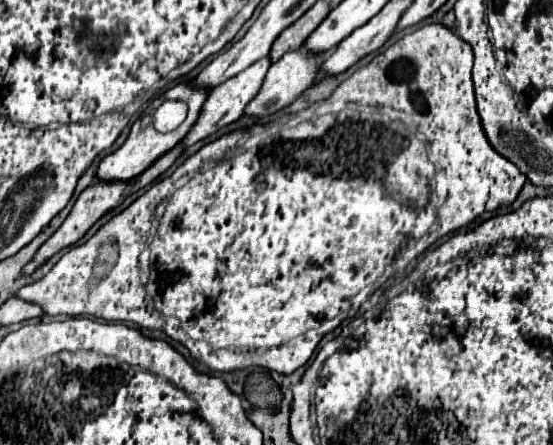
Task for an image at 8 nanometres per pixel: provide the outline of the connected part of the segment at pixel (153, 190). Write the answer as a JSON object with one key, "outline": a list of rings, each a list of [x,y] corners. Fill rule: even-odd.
{"outline":[[[427,24],[427,26],[423,26],[423,28],[419,28],[419,30],[415,30],[415,32],[413,32],[413,34],[407,34],[407,36],[403,36],[403,38],[401,38],[401,40],[397,40],[397,42],[395,42],[395,44],[393,44],[393,46],[389,46],[389,48],[387,48],[387,50],[385,50],[385,52],[381,52],[381,54],[379,54],[379,56],[375,56],[375,58],[373,58],[373,60],[371,60],[371,62],[369,62],[369,64],[367,64],[367,66],[363,66],[363,68],[359,68],[359,70],[357,70],[357,72],[355,72],[355,74],[353,74],[353,76],[351,76],[351,78],[349,78],[349,80],[345,80],[345,82],[343,82],[343,84],[341,84],[341,86],[339,86],[339,90],[337,90],[337,92],[335,92],[335,94],[333,94],[333,96],[331,96],[331,100],[327,100],[327,102],[321,102],[321,104],[315,104],[315,108],[317,108],[317,110],[315,110],[315,118],[313,118],[313,116],[309,116],[309,118],[307,118],[307,116],[291,116],[291,118],[287,118],[287,120],[277,120],[277,122],[273,122],[273,124],[267,124],[267,126],[255,126],[255,128],[253,128],[253,130],[251,130],[251,132],[231,132],[231,133],[228,133],[228,134],[226,134],[226,135],[224,135],[224,136],[222,136],[222,137],[220,137],[220,138],[219,138],[219,139],[217,139],[217,140],[215,140],[215,141],[213,141],[213,142],[211,142],[211,143],[208,143],[208,144],[206,144],[206,145],[205,145],[205,146],[203,146],[203,147],[202,147],[202,148],[201,148],[201,149],[200,149],[200,150],[199,150],[199,151],[197,151],[197,152],[196,152],[196,153],[195,153],[195,154],[193,154],[193,155],[192,155],[192,156],[190,156],[190,157],[189,157],[189,158],[187,158],[187,159],[186,159],[186,160],[185,160],[185,161],[184,161],[184,162],[183,162],[183,163],[182,163],[182,164],[181,164],[181,165],[180,165],[180,166],[179,166],[179,167],[178,167],[178,168],[177,168],[177,169],[176,169],[176,170],[175,170],[175,172],[174,172],[174,173],[173,173],[173,174],[172,174],[172,175],[171,175],[171,176],[169,176],[169,177],[167,177],[167,178],[165,178],[165,179],[162,179],[162,180],[161,180],[161,181],[159,181],[159,182],[156,182],[156,183],[154,183],[154,184],[153,184],[153,185],[152,185],[152,186],[151,186],[151,187],[150,187],[150,189],[149,189],[149,190],[148,190],[148,191],[146,191],[146,192],[145,192],[145,194],[143,194],[143,196],[139,196],[139,198],[137,198],[137,200],[135,200],[135,202],[133,202],[133,204],[131,204],[131,206],[129,206],[129,208],[125,208],[125,210],[123,210],[123,212],[121,212],[121,214],[119,214],[119,216],[115,216],[115,218],[113,218],[113,220],[109,220],[109,222],[107,222],[107,224],[105,224],[105,226],[103,226],[103,228],[99,228],[99,232],[97,232],[97,234],[95,234],[95,236],[93,236],[93,238],[89,238],[89,240],[87,240],[87,242],[85,242],[85,244],[83,244],[83,246],[77,246],[77,248],[71,248],[71,250],[69,250],[69,252],[67,252],[67,254],[63,254],[63,256],[61,256],[61,260],[59,260],[59,262],[57,262],[57,264],[55,264],[55,266],[53,266],[53,270],[51,270],[51,272],[49,272],[49,274],[47,274],[47,276],[45,276],[45,278],[43,278],[43,280],[39,280],[39,282],[35,282],[35,284],[29,284],[29,286],[23,286],[23,288],[21,288],[21,290],[19,290],[19,292],[17,292],[17,296],[19,296],[19,298],[21,298],[21,300],[27,300],[27,302],[35,302],[35,304],[39,304],[39,306],[41,306],[41,308],[43,308],[43,310],[45,310],[45,314],[51,314],[51,316],[55,316],[55,314],[67,314],[67,316],[81,316],[81,314],[89,314],[89,316],[95,316],[95,318],[101,318],[101,320],[107,320],[107,322],[135,322],[135,324],[139,324],[139,326],[143,326],[143,328],[155,328],[155,330],[163,330],[163,332],[165,332],[165,334],[166,334],[166,335],[167,335],[167,337],[169,337],[169,338],[171,338],[171,339],[172,339],[172,340],[175,340],[175,341],[178,341],[178,342],[181,342],[181,344],[183,344],[183,345],[184,345],[184,346],[185,346],[185,347],[187,347],[187,348],[188,348],[188,350],[189,350],[189,352],[191,352],[191,354],[193,354],[193,358],[195,358],[195,360],[199,360],[199,362],[203,362],[203,364],[207,364],[207,366],[209,366],[209,368],[211,368],[211,370],[219,370],[219,372],[231,372],[231,370],[239,370],[239,368],[249,368],[249,366],[261,366],[261,368],[269,368],[269,370],[275,370],[275,372],[281,372],[281,374],[291,374],[291,372],[295,372],[295,370],[297,370],[297,368],[301,368],[301,366],[305,366],[305,362],[307,362],[307,360],[309,360],[309,358],[311,358],[311,354],[313,354],[313,350],[315,350],[315,346],[317,346],[317,344],[319,344],[319,340],[322,340],[322,338],[323,338],[323,337],[324,337],[324,336],[325,336],[325,334],[328,334],[328,333],[331,333],[331,332],[333,332],[333,331],[334,331],[334,329],[335,329],[335,328],[337,328],[337,327],[338,327],[338,326],[339,326],[339,325],[340,325],[340,324],[341,324],[341,323],[342,323],[342,322],[343,322],[343,321],[344,321],[344,320],[345,320],[345,319],[347,319],[347,318],[345,318],[345,316],[349,316],[349,314],[347,314],[347,312],[345,312],[345,310],[347,310],[347,308],[349,308],[349,304],[351,304],[351,298],[353,298],[353,296],[355,296],[355,294],[357,294],[357,292],[359,292],[359,290],[361,290],[361,288],[365,288],[365,286],[367,286],[367,284],[373,284],[373,286],[375,286],[375,288],[373,288],[373,292],[374,292],[374,291],[375,291],[375,290],[376,290],[376,289],[377,289],[377,288],[379,288],[379,287],[380,287],[380,286],[382,286],[382,285],[383,285],[383,282],[385,282],[385,280],[389,280],[389,279],[392,279],[392,278],[394,278],[394,277],[395,277],[395,276],[396,276],[396,274],[398,274],[398,273],[402,273],[402,272],[403,272],[403,268],[405,268],[405,266],[408,266],[408,265],[410,265],[410,263],[411,263],[411,262],[413,262],[413,260],[415,260],[415,259],[417,259],[417,258],[418,258],[418,257],[419,257],[419,256],[420,256],[420,255],[421,255],[421,254],[423,254],[423,252],[425,252],[425,250],[427,250],[427,248],[429,248],[429,246],[431,246],[431,244],[433,244],[433,242],[435,242],[435,240],[437,240],[437,238],[441,238],[441,236],[445,236],[445,234],[449,234],[449,232],[453,232],[453,230],[457,230],[457,228],[461,228],[461,226],[467,226],[467,224],[469,224],[469,222],[471,222],[471,220],[475,220],[475,218],[477,218],[477,216],[479,216],[479,214],[483,214],[483,212],[491,212],[491,210],[495,210],[495,208],[499,208],[499,206],[507,206],[507,204],[511,204],[511,202],[513,202],[513,200],[515,200],[515,198],[517,198],[517,194],[519,194],[519,190],[521,190],[521,186],[523,186],[523,184],[525,184],[525,182],[527,182],[527,178],[525,178],[525,176],[523,176],[523,174],[521,174],[521,172],[519,172],[519,170],[517,170],[517,168],[515,168],[515,166],[513,166],[513,164],[511,164],[511,162],[509,162],[509,160],[505,160],[505,158],[503,158],[503,156],[501,156],[501,154],[497,154],[497,152],[495,152],[495,150],[493,150],[493,148],[491,148],[491,146],[489,146],[489,142],[487,142],[487,140],[485,140],[485,134],[483,134],[483,132],[481,132],[481,122],[479,122],[479,116],[477,116],[477,108],[475,108],[475,94],[473,94],[473,82],[471,82],[471,66],[473,66],[473,52],[471,52],[471,48],[469,48],[469,46],[467,46],[467,44],[465,44],[465,42],[463,42],[463,40],[461,40],[461,38],[459,38],[459,36],[457,36],[457,34],[455,34],[455,32],[451,32],[451,30],[449,30],[449,28],[445,28],[445,26],[441,26],[441,24]],[[335,115],[337,115],[337,116],[339,116],[339,115],[340,115],[340,116],[341,116],[341,115],[342,115],[342,116],[345,116],[345,117],[346,117],[346,120],[345,120],[345,124],[343,124],[343,126],[339,126],[339,128],[335,128],[335,132],[329,132],[329,130],[327,130],[327,126],[325,126],[325,124],[331,124],[331,118],[333,118],[333,116],[335,116]],[[253,134],[255,134],[255,136],[257,136],[257,138],[255,138],[255,142],[251,142],[251,144],[245,144],[245,146],[241,146],[241,144],[243,144],[243,142],[245,142],[245,140],[247,140],[247,138],[249,138],[249,136],[253,136]],[[229,148],[237,148],[237,152],[235,152],[235,156],[233,156],[233,158],[231,158],[231,160],[229,160],[229,162],[219,162],[219,164],[217,164],[217,166],[215,166],[215,168],[213,168],[213,170],[209,170],[209,172],[205,172],[205,174],[201,174],[201,172],[199,172],[199,171],[200,171],[200,170],[201,170],[201,169],[202,169],[202,168],[203,168],[203,166],[204,166],[204,161],[207,161],[207,160],[208,160],[208,161],[211,161],[211,160],[212,160],[212,161],[213,161],[213,162],[217,162],[217,161],[219,161],[219,160],[221,160],[221,159],[229,159],[229,158],[230,158],[230,157],[231,157],[231,156],[229,156]],[[183,176],[188,176],[188,178],[189,178],[189,179],[190,179],[190,178],[192,178],[192,177],[193,177],[193,180],[187,180],[187,182],[185,182],[185,186],[183,186],[183,188],[179,188],[179,190],[175,190],[175,189],[176,189],[176,184],[175,184],[175,183],[176,183],[176,182],[177,182],[177,180],[179,180],[179,178],[181,178],[181,177],[183,177]],[[437,195],[443,195],[443,199],[444,199],[444,201],[443,201],[443,204],[442,204],[442,205],[441,205],[441,208],[439,208],[439,212],[437,212],[437,222],[435,222],[435,206],[433,206],[433,204],[435,204],[435,200],[437,200]],[[171,196],[173,196],[173,200],[171,200],[171,204],[169,204],[169,206],[167,206],[167,212],[165,212],[165,214],[163,214],[163,216],[161,216],[161,226],[159,226],[159,230],[157,230],[157,236],[155,236],[155,240],[153,240],[153,244],[151,244],[151,258],[153,258],[153,264],[151,264],[151,266],[153,266],[153,270],[151,270],[151,272],[155,272],[155,274],[151,274],[151,276],[149,276],[149,282],[147,282],[147,292],[145,292],[145,284],[143,284],[143,282],[141,282],[141,272],[139,272],[139,254],[141,254],[141,252],[143,252],[143,248],[145,248],[145,240],[147,240],[147,236],[149,236],[149,228],[151,228],[151,222],[153,222],[153,218],[155,218],[155,216],[157,216],[157,214],[161,214],[161,212],[163,212],[163,208],[165,208],[165,202],[167,202],[167,200],[169,200],[169,198],[171,198]],[[433,222],[435,222],[435,224],[437,224],[437,228],[435,228],[435,230],[433,230],[433,232],[431,232],[431,234],[427,234],[427,232],[429,232],[429,228],[431,228],[431,226],[433,226]],[[423,234],[427,234],[427,236],[425,236],[425,240],[423,240],[423,242],[419,242],[419,244],[415,244],[415,246],[413,246],[413,247],[411,247],[411,246],[409,246],[409,245],[408,245],[408,246],[406,246],[406,247],[404,247],[404,248],[402,248],[402,249],[401,249],[401,246],[403,246],[403,244],[409,244],[409,242],[415,242],[415,240],[417,240],[417,238],[421,238],[421,236],[423,236]],[[149,294],[151,294],[151,296],[153,296],[153,298],[155,298],[155,304],[157,304],[157,308],[149,308]]]}

